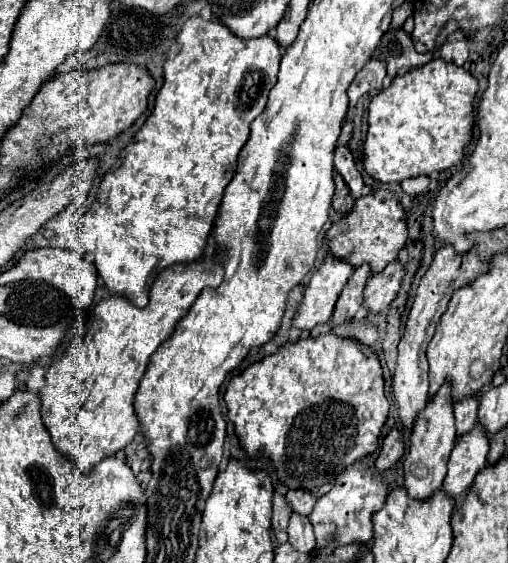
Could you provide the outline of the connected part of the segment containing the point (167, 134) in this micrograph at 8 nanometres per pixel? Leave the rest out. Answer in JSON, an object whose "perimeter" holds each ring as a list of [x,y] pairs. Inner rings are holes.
{"perimeter":[[[188,18],[166,54],[164,82],[156,94],[154,110],[126,146],[122,164],[114,172],[104,174],[96,200],[86,212],[80,210],[75,216],[72,203],[60,216],[50,218],[26,246],[92,252],[98,260],[98,274],[104,278],[110,294],[126,296],[132,304],[146,306],[148,290],[158,270],[202,256],[224,188],[234,176],[238,152],[248,140],[250,122],[262,114],[268,92],[276,84],[280,58],[280,46],[272,36],[242,40],[218,20]]]}

